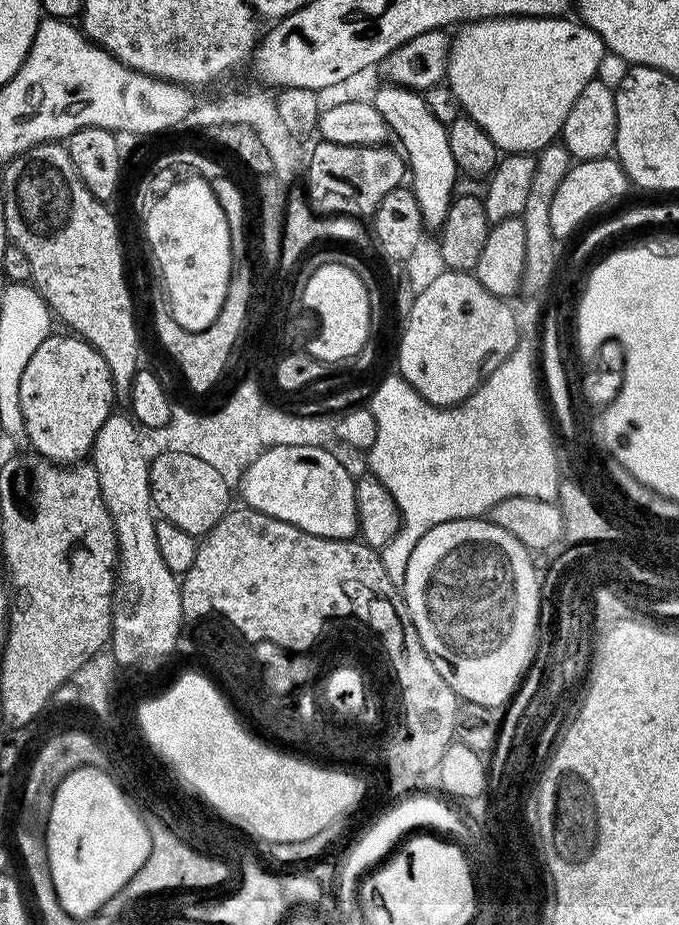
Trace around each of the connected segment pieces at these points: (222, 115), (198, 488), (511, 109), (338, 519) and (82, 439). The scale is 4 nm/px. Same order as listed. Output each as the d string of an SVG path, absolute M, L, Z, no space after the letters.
M240 94L230 98L220 98L214 102L208 100L195 103L185 120L185 127L198 127L205 130L212 125L246 124L260 135L260 139L267 149L272 160L273 175L278 177L286 186L291 185L299 175L303 175L306 166L306 150L302 148L303 141L294 137L283 125L279 117L277 104L273 95L266 94Z
M165 452L154 457L148 469L153 509L163 519L186 530L186 534L197 538L207 536L208 531L218 526L220 519L230 511L233 501L231 502L232 496L228 493L229 480L222 478L222 474L214 470L214 466L202 462L202 458L194 458L194 454Z
M499 16L497 20L474 20L471 24L463 25L457 31L460 32L457 36L451 37L448 45L446 83L452 89L456 103L462 109L463 115L469 116L474 122L478 122L478 126L482 126L482 130L486 130L486 134L490 134L490 138L494 138L496 147L505 153L536 154L548 144L553 143L561 135L566 114L569 113L575 99L582 93L588 82L597 79L598 64L606 53L602 38L587 24L577 22L575 19L573 19L574 21L568 19L554 16Z
M274 446L266 450L254 462L238 481L240 496L247 507L258 510L267 516L290 522L304 532L309 532L331 540L350 540L358 532L358 514L356 513L356 482L352 475L338 462L335 451L318 446Z
M50 335L34 350L22 373L18 398L22 398L24 436L32 443L31 451L54 464L76 466L91 453L102 422L114 411L116 396L102 354L77 335L64 335L68 336Z

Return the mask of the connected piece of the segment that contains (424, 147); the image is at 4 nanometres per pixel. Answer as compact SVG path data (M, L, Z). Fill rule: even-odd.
M385 83L380 86L372 104L378 110L378 114L382 114L394 140L396 136L395 143L406 161L410 187L414 198L418 198L418 207L422 210L425 229L439 230L442 222L446 222L446 214L457 191L455 188L458 169L454 162L454 154L450 154L447 127L438 122L434 114L430 114L430 106L426 106L421 93L404 88L401 84Z

